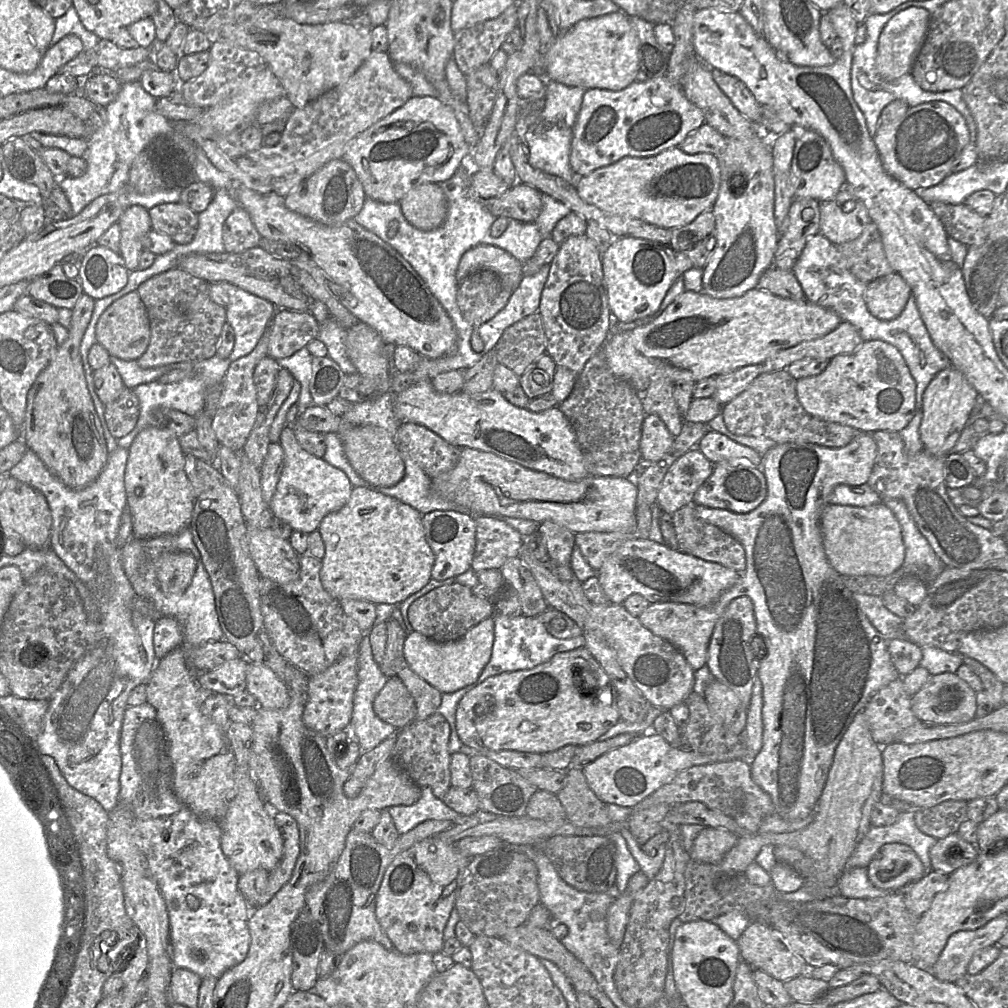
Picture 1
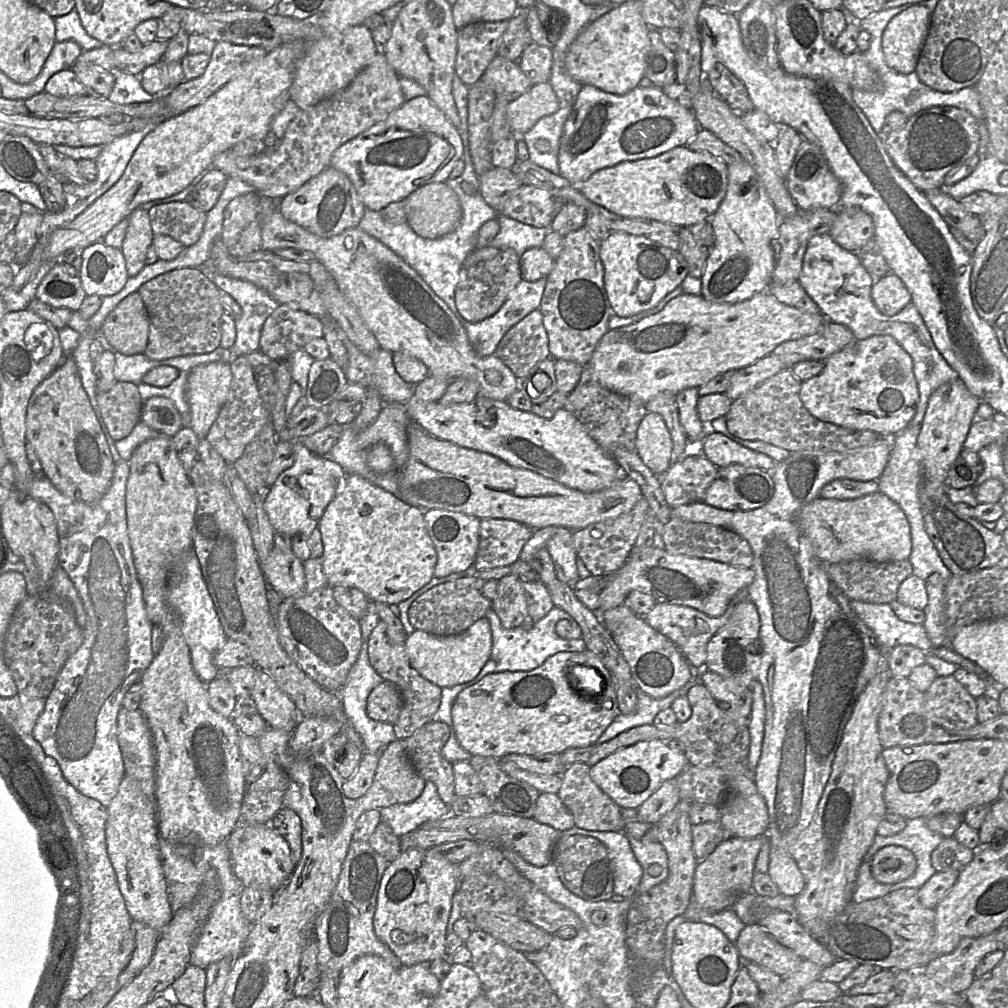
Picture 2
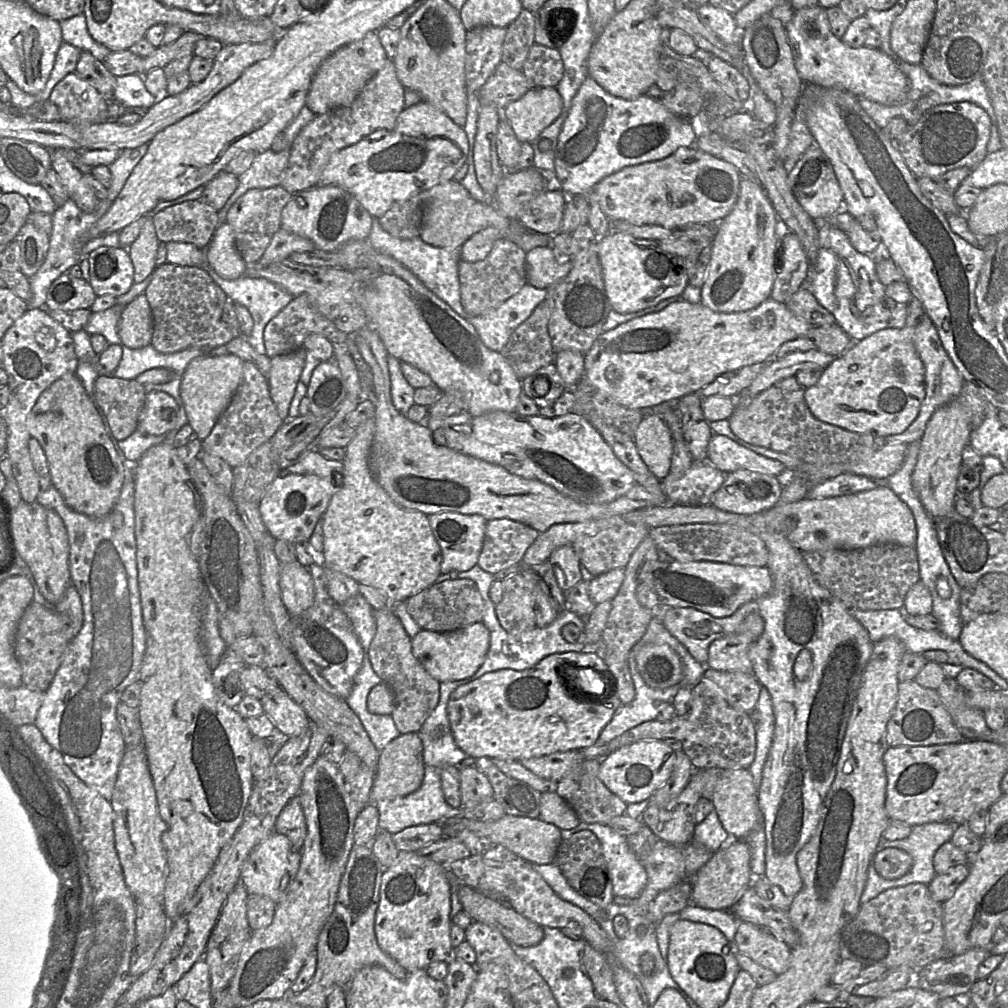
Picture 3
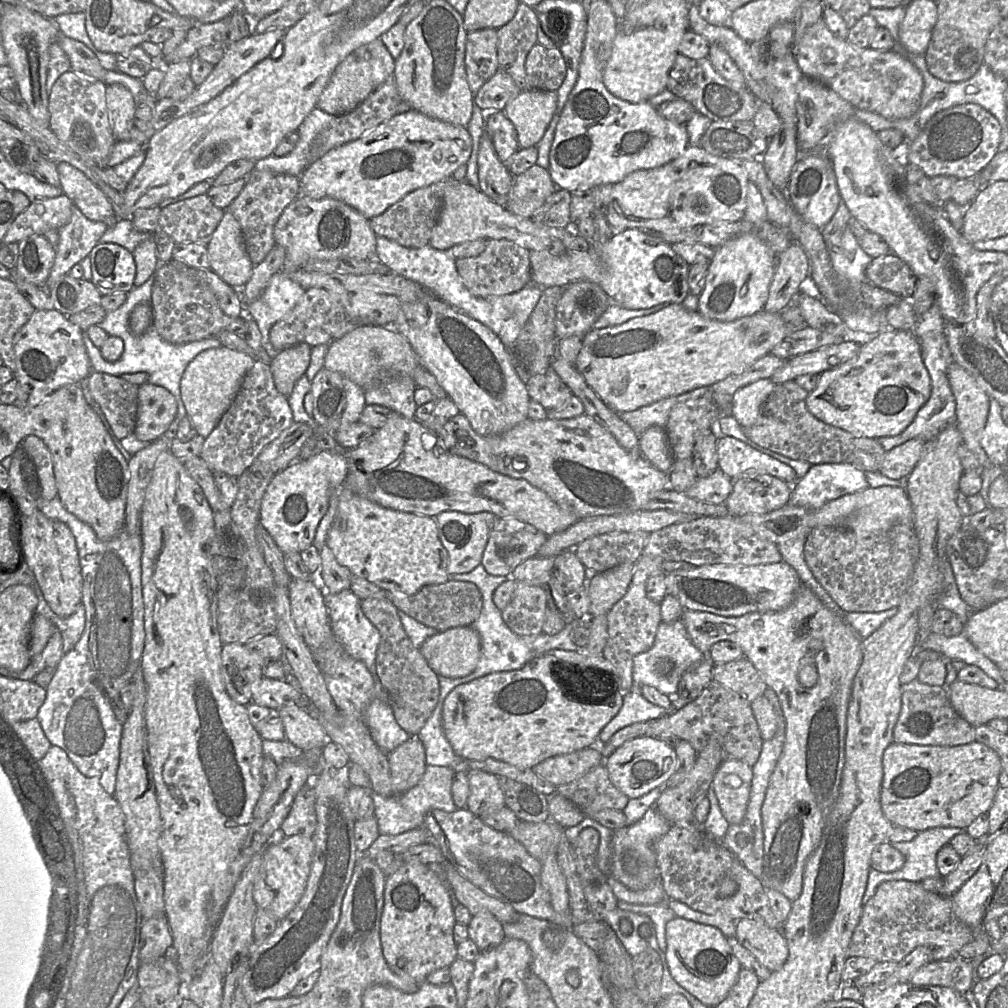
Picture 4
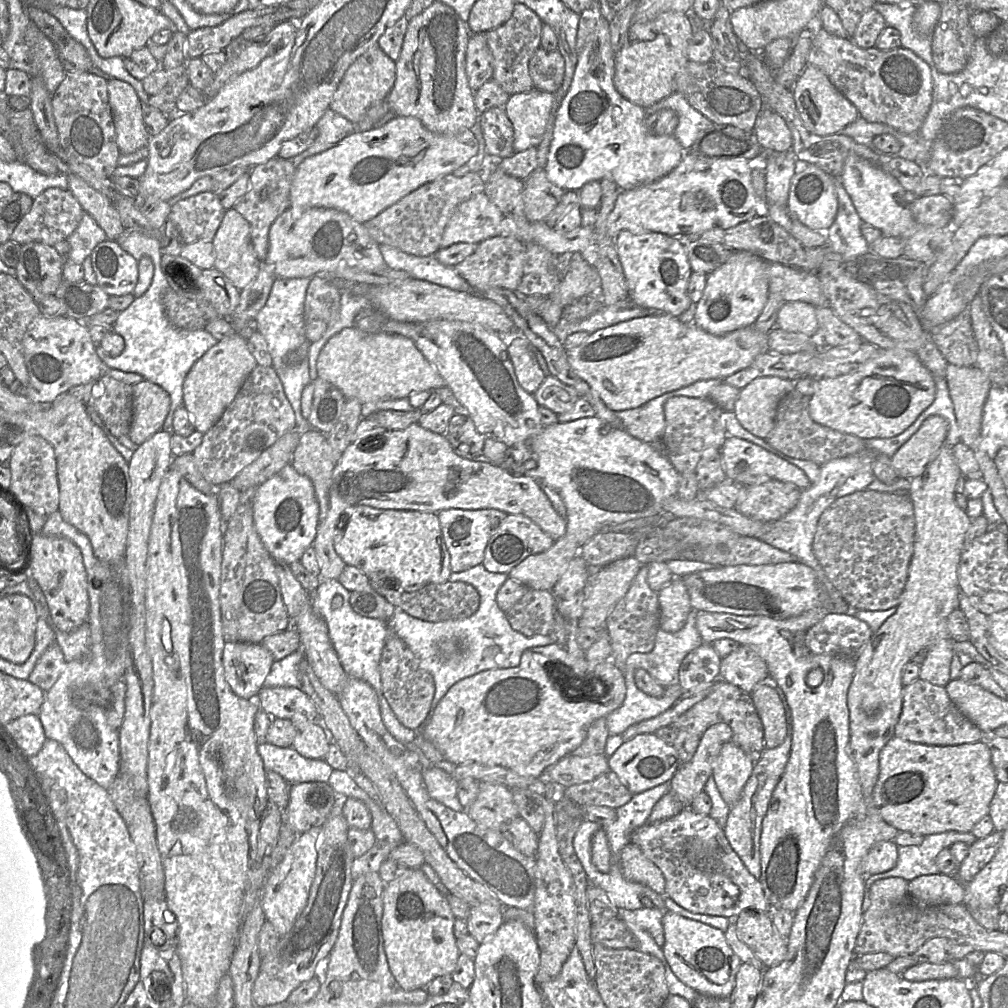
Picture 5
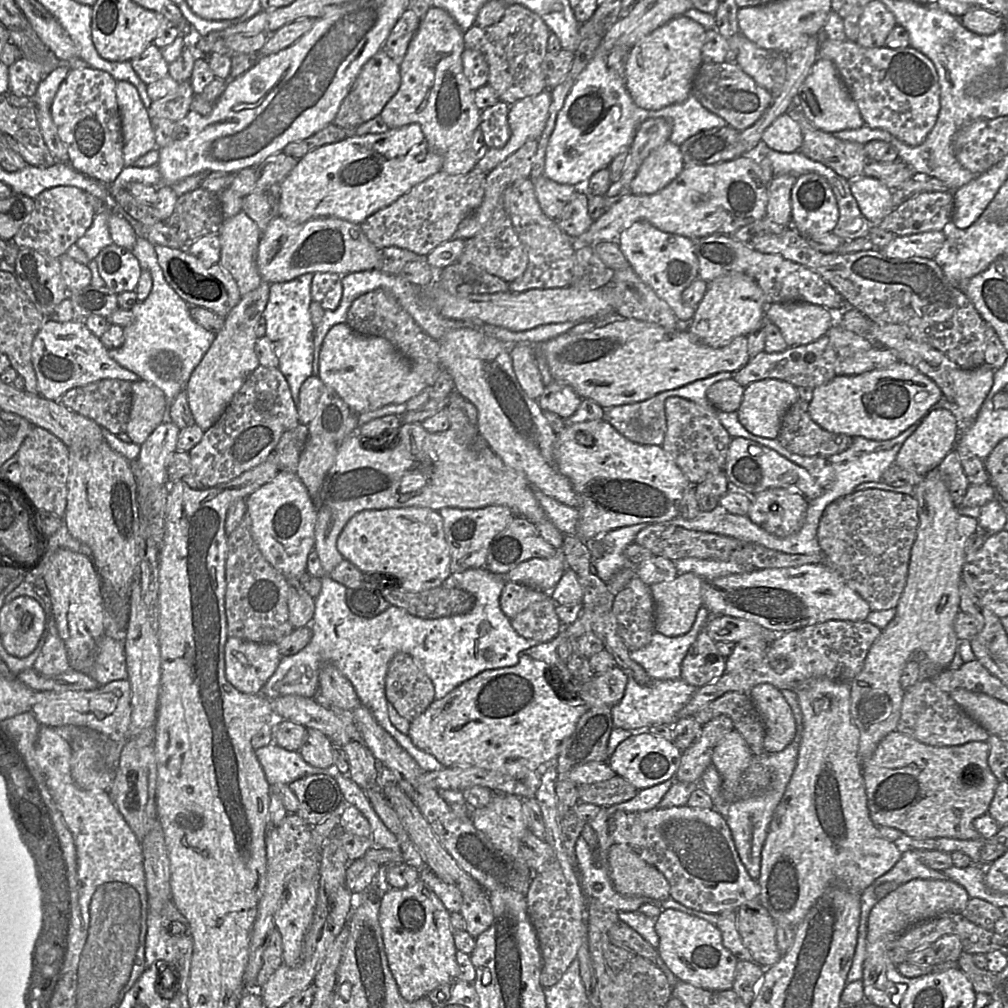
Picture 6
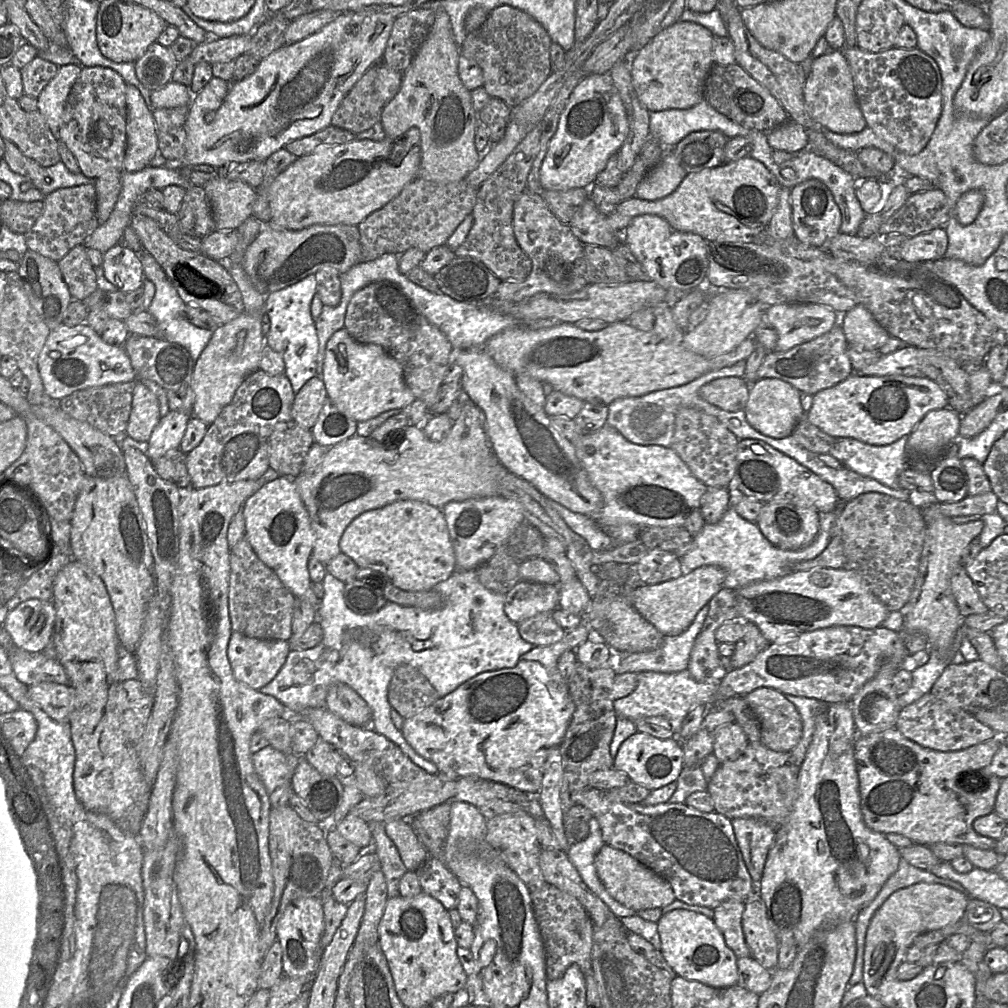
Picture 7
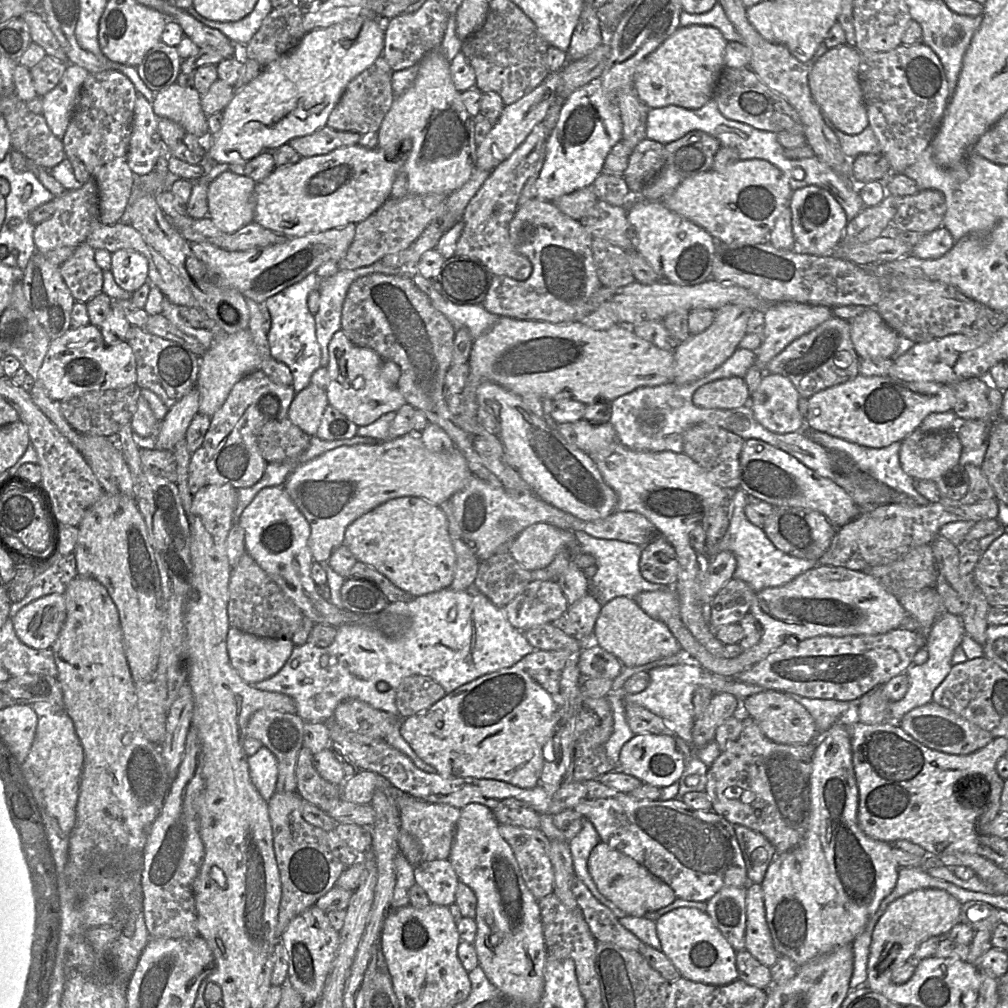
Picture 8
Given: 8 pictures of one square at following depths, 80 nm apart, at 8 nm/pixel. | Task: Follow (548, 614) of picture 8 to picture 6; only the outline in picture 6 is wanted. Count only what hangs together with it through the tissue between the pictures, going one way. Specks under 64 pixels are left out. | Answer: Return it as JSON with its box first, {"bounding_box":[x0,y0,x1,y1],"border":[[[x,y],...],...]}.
{"bounding_box":[500,580,549,619],"border":[[[508,580],[501,592],[500,608],[509,619],[512,619],[532,603],[544,600],[547,596],[549,592]]]}

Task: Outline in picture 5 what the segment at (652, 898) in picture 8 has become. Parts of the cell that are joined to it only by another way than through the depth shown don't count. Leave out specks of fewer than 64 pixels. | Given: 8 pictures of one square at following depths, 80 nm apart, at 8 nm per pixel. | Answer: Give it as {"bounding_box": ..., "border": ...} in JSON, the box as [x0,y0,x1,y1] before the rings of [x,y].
{"bounding_box":[620,843,666,895],"border":[[[630,843],[623,848],[620,870],[625,879],[644,884],[655,892],[665,895],[666,882],[662,871],[638,846]]]}

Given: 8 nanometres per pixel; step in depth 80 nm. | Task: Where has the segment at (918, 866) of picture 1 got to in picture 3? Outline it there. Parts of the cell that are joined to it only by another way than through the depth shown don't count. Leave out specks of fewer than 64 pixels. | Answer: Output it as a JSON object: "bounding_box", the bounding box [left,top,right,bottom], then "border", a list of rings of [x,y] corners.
{"bounding_box":[873,847,913,879],"border":[[[887,847],[877,851],[873,857],[873,866],[877,873],[887,879],[898,879],[907,874],[913,865],[913,859],[906,851]]]}

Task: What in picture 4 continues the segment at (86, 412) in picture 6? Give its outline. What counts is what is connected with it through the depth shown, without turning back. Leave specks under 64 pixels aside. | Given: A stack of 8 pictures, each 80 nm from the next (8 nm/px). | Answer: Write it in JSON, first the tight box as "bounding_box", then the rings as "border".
{"bounding_box":[87,371,139,441],"border":[[[94,371],[87,379],[90,393],[100,406],[114,436],[121,441],[133,434],[139,386],[118,376]]]}

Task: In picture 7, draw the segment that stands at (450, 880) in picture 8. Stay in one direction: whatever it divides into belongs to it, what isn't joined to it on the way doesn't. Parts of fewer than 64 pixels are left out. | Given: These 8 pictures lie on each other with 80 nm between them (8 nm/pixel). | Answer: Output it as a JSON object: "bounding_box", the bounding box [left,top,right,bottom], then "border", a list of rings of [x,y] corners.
{"bounding_box":[416,857,462,911],"border":[[[429,857],[416,871],[422,892],[438,900],[449,911],[457,909],[462,885],[440,858]]]}

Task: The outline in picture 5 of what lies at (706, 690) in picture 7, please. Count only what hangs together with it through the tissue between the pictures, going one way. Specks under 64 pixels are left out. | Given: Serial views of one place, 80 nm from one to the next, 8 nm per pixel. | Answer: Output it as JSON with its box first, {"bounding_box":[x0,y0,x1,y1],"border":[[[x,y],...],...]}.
{"bounding_box":[607,667,684,735],"border":[[[624,667],[626,694],[622,705],[607,715],[610,735],[622,734],[628,727],[654,718],[672,707],[684,694],[679,684],[665,688],[661,697],[642,692],[635,683],[633,669]]]}

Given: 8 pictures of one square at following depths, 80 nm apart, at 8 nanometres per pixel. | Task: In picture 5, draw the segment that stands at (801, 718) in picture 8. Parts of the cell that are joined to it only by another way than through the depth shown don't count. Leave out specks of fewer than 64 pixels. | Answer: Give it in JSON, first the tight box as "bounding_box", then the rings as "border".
{"bounding_box":[751,683,788,748],"border":[[[759,683],[751,692],[751,698],[764,727],[765,748],[781,745],[788,733],[786,712],[776,684]]]}

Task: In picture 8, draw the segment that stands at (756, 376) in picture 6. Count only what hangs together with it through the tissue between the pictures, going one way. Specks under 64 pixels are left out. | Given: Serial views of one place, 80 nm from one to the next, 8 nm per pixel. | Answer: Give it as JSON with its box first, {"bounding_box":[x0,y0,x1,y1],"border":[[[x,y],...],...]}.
{"bounding_box":[765,316,859,399],"border":[[[832,316],[812,331],[791,342],[767,364],[765,373],[786,377],[794,385],[800,397],[808,399],[821,390],[859,375],[859,361],[851,340],[850,322]]]}

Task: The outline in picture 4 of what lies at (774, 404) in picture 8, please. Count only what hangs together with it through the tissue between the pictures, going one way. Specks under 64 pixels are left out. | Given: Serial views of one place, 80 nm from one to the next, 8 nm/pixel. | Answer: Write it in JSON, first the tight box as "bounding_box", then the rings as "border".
{"bounding_box":[729,379,776,428],"border":[[[761,379],[738,389],[732,396],[729,413],[742,428],[752,426],[775,387],[776,384],[771,379]]]}

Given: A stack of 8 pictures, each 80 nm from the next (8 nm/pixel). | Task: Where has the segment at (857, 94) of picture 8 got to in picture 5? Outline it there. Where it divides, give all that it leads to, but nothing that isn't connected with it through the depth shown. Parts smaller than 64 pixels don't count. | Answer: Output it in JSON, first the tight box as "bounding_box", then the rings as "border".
{"bounding_box":[792,65,859,136],"border":[[[808,65],[804,69],[793,86],[792,94],[803,125],[812,134],[827,136],[839,133],[859,117],[855,106],[815,66]]]}

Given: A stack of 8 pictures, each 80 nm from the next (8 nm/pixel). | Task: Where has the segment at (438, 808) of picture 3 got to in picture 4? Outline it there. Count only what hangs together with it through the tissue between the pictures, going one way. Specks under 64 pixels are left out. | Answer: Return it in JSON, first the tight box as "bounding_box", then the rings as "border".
{"bounding_box":[371,765,458,835],"border":[[[426,765],[421,780],[405,793],[384,797],[373,792],[371,797],[379,835],[399,835],[414,828],[424,827],[425,816],[432,810],[456,811],[458,808],[451,792],[454,774],[450,767]]]}

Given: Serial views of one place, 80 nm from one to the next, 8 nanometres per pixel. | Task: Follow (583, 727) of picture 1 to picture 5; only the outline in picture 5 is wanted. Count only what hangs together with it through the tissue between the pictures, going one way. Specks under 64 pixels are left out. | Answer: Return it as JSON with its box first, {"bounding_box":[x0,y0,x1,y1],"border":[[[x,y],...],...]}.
{"bounding_box":[418,643,619,778],"border":[[[556,643],[527,649],[516,667],[485,670],[451,686],[418,732],[442,753],[445,761],[455,765],[479,763],[502,766],[524,777],[542,778],[548,766],[571,754],[582,743],[587,728],[593,721],[607,717],[619,708],[616,706],[609,710],[580,699],[574,700],[566,692],[556,668],[566,677],[566,674],[573,674],[573,671],[584,676],[593,669],[611,667],[611,660],[589,661],[586,658],[577,658]]]}

